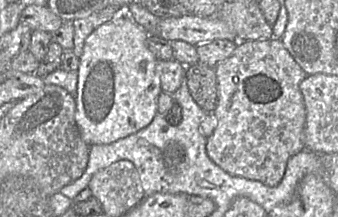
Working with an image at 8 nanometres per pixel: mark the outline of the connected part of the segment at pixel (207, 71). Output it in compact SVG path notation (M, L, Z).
M197 63L186 66L186 84L195 102L212 114L218 104L218 87L214 67Z

